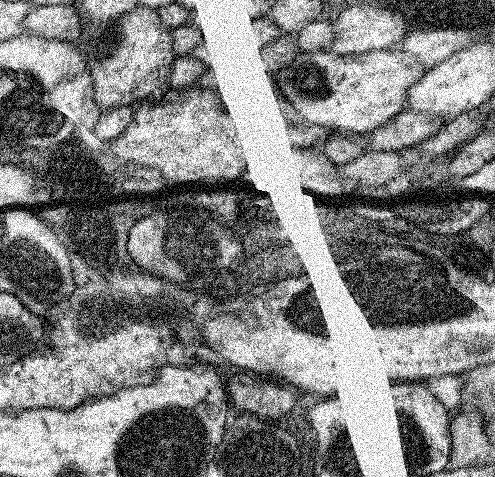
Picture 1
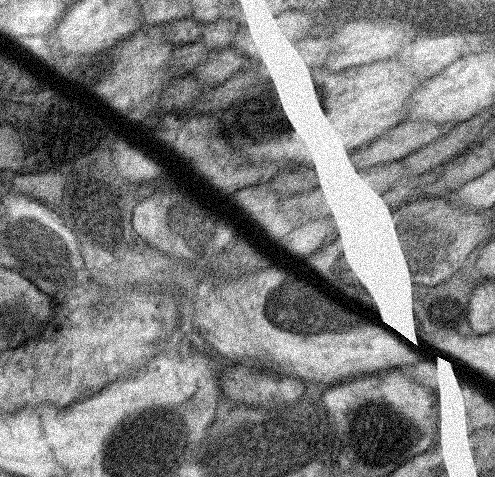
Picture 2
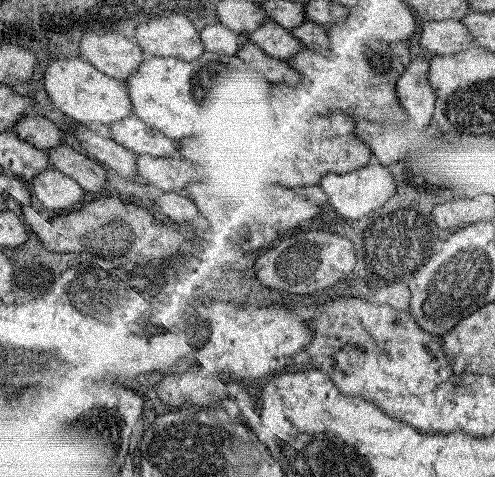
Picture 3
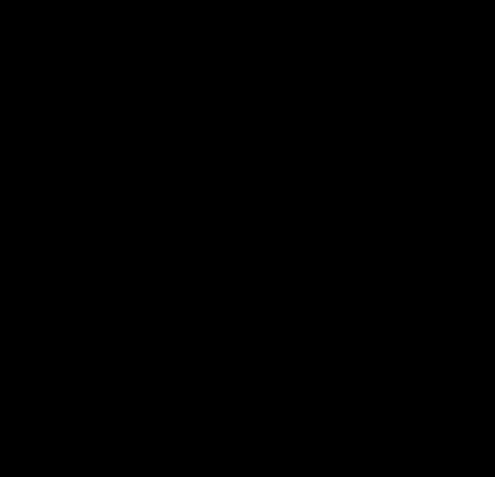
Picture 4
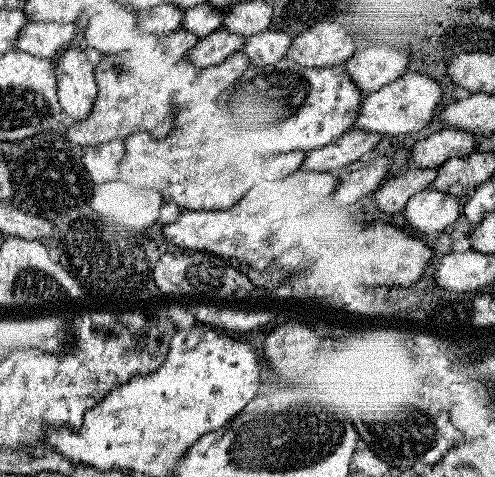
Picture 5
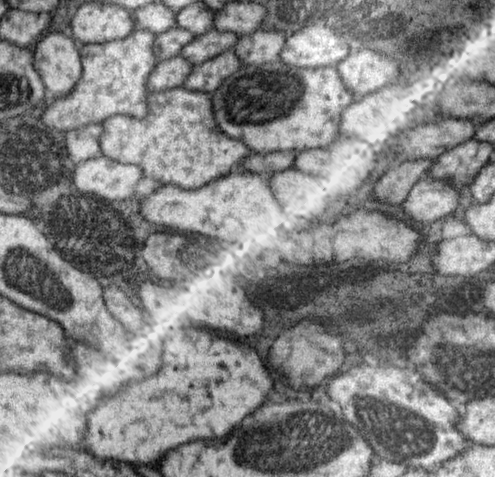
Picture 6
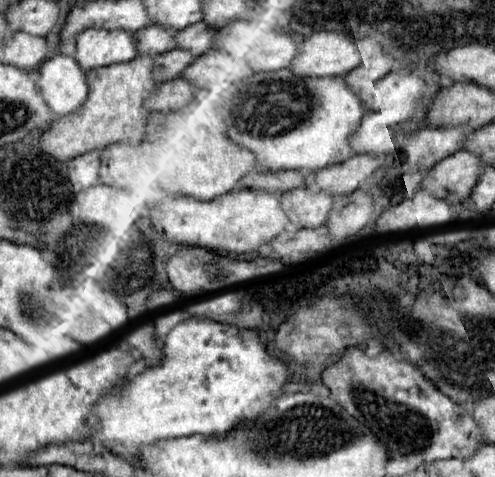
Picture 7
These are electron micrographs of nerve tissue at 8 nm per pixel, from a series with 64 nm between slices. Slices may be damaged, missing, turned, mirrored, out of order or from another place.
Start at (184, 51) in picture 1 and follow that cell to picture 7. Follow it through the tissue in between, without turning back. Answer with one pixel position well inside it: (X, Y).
(166, 67)

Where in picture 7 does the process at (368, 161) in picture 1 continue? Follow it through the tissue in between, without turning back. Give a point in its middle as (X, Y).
(307, 212)

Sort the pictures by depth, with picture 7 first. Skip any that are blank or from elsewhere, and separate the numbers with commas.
7, 6, 5, 3, 2, 1

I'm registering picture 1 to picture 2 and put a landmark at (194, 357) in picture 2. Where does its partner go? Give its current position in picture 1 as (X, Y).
(200, 366)

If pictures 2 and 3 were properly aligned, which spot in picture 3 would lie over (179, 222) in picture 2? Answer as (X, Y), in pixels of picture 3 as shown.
(308, 258)

